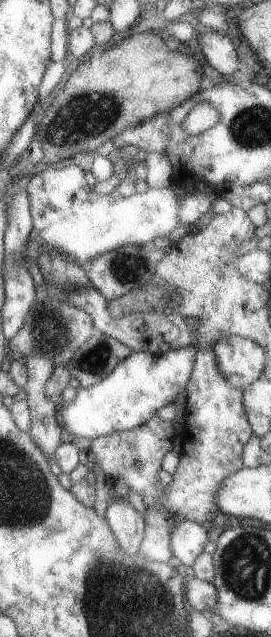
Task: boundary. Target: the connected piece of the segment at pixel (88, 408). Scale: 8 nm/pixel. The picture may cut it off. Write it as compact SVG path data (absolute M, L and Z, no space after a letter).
M184 347L172 349L162 355L133 351L106 379L92 387L76 384L77 394L70 402L60 407L62 427L75 441L96 439L114 431L130 430L149 422L162 407L175 403L180 391L193 377L198 349Z

